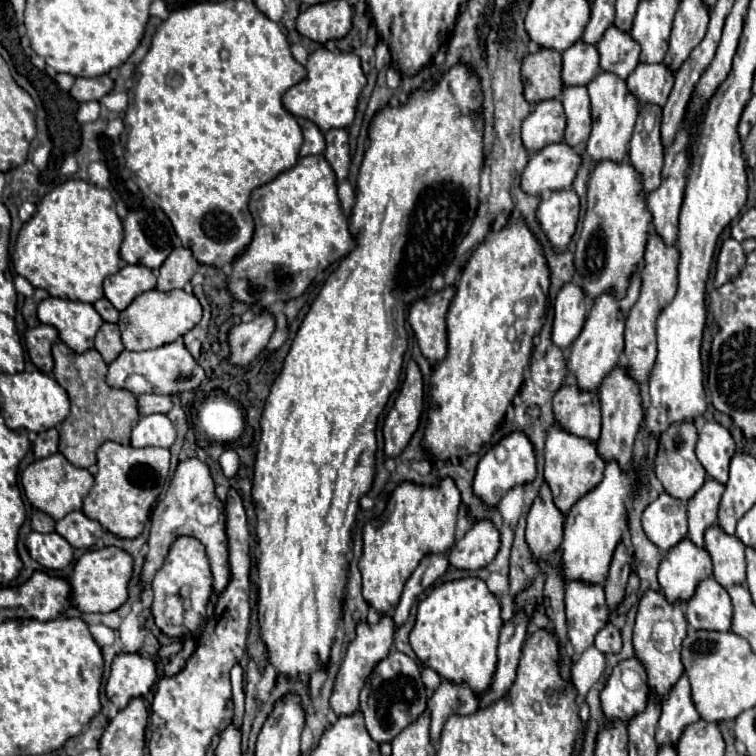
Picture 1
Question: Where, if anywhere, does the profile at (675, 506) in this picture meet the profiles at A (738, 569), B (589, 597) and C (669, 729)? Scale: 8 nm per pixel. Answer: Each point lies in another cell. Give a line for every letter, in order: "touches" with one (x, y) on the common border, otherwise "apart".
A: apart
B: apart
C: apart

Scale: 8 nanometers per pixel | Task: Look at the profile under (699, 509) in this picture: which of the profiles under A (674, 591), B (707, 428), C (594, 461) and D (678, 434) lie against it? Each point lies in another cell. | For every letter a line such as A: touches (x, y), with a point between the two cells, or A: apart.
A: touches (694, 544)
B: touches (715, 480)
C: apart
D: touches (696, 491)

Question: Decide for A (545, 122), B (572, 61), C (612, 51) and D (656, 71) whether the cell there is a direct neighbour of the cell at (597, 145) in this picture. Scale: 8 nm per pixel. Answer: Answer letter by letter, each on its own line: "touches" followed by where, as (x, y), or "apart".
A: apart
B: touches (593, 77)
C: touches (614, 73)
D: touches (631, 91)

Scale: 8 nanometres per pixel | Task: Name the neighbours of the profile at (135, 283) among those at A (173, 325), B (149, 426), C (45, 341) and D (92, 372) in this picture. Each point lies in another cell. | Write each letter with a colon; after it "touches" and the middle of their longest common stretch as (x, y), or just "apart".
A: touches (135, 297)
B: apart
C: apart
D: apart

